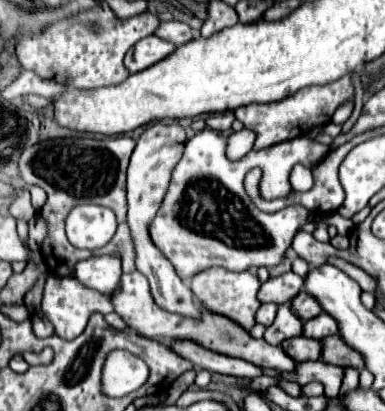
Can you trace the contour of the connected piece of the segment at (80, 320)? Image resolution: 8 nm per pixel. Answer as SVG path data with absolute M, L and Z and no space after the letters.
M54 274L48 276L46 286L44 286L44 298L42 298L42 314L52 322L58 336L62 336L66 340L80 336L88 324L88 318L94 312L100 312L100 314L112 312L112 304L104 294L82 286L76 278L60 278Z

